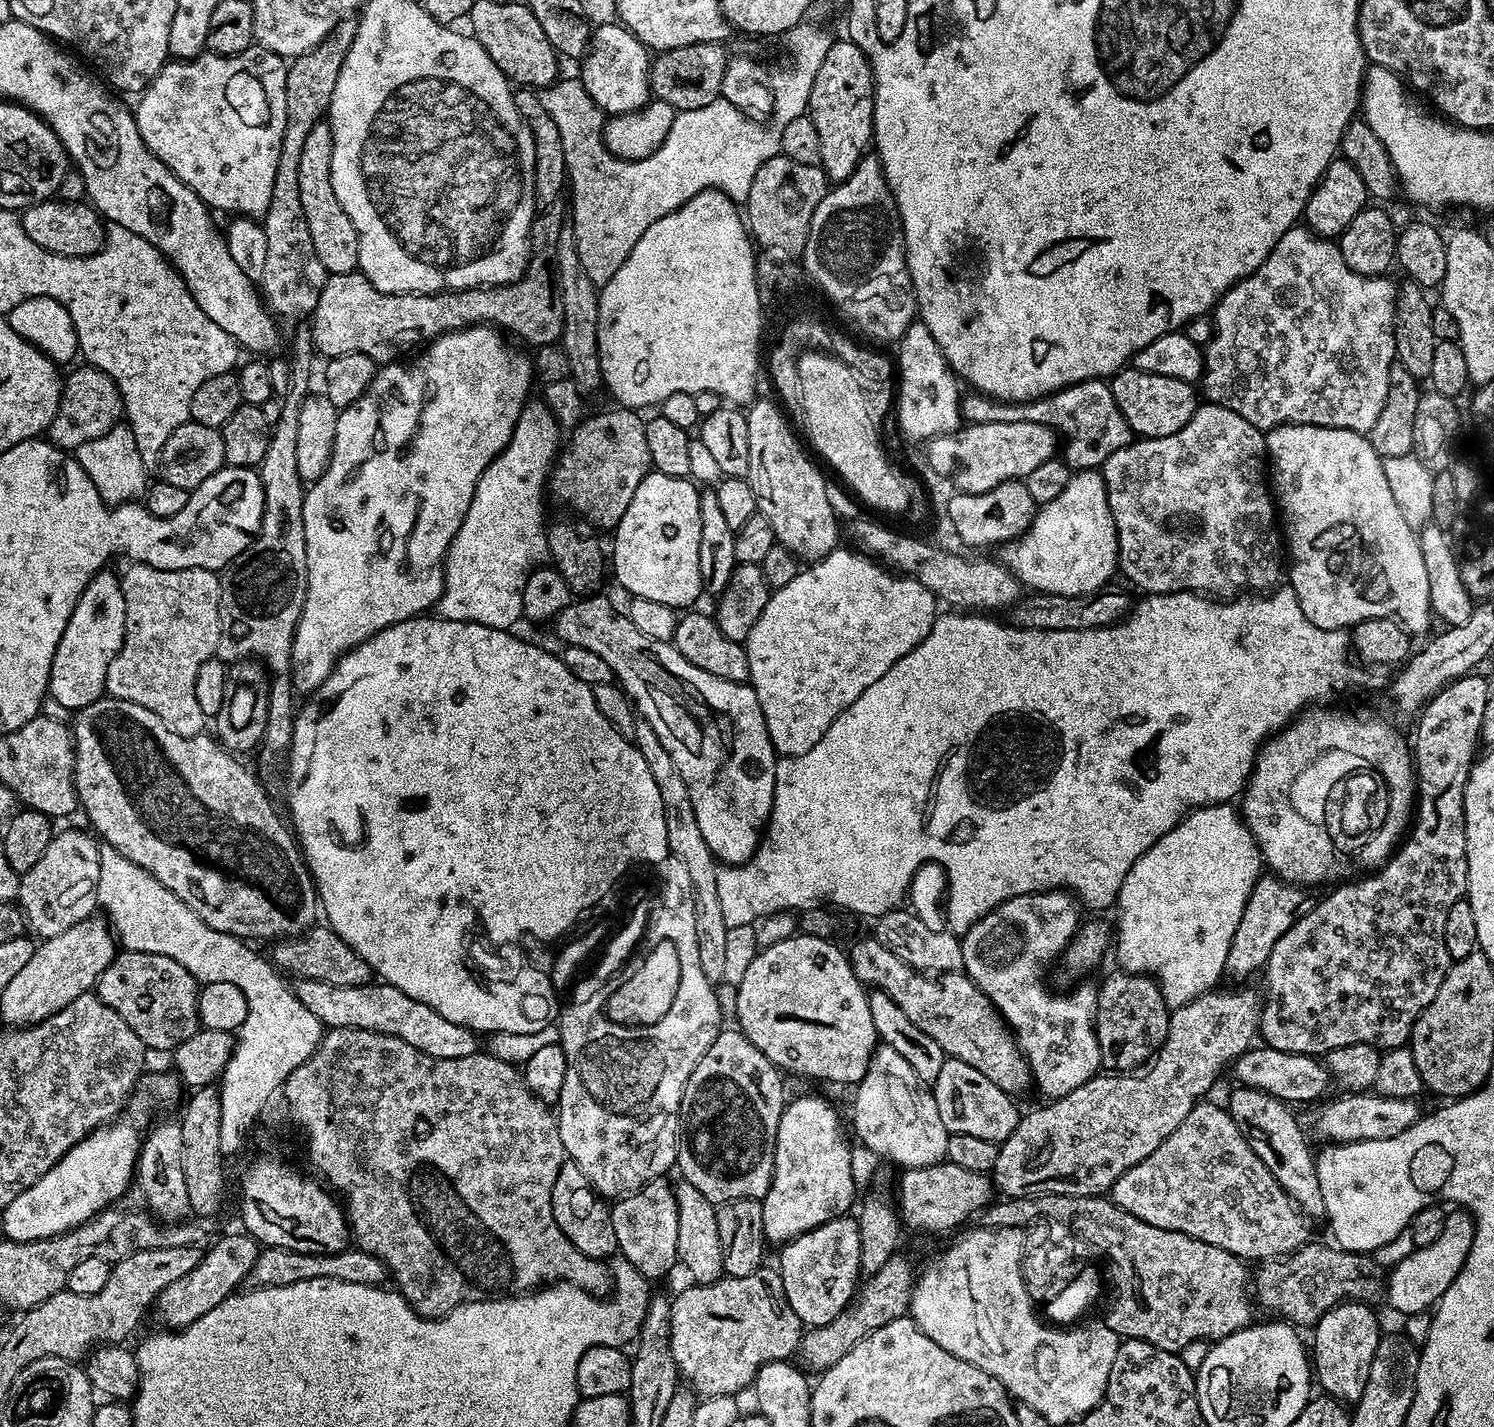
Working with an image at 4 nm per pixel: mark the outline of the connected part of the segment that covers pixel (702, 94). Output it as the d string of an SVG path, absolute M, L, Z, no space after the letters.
M695 44L678 46L669 52L661 52L651 61L648 70L648 87L655 99L669 104L677 112L702 110L710 102L721 99L722 74L726 70L730 56L724 53L725 45Z

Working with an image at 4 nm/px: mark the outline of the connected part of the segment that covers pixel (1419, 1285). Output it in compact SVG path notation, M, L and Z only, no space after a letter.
M1452 1210L1445 1215L1444 1229L1430 1246L1413 1247L1409 1256L1404 1256L1392 1272L1386 1276L1386 1297L1388 1304L1396 1312L1405 1317L1415 1312L1429 1311L1439 1301L1440 1295L1454 1282L1454 1278L1462 1270L1466 1258L1470 1254L1470 1246L1474 1242L1476 1221L1467 1210Z

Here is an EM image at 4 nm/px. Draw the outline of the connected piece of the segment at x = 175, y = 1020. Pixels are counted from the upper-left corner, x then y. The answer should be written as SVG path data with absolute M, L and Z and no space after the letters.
M117 951L110 966L98 978L94 992L106 1006L122 1014L126 1026L142 1038L148 1050L157 1048L171 1053L202 1027L198 1014L200 988L196 979L185 966L165 954Z

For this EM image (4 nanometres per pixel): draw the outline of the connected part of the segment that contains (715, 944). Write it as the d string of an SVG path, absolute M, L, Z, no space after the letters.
M637 719L634 743L642 758L646 758L646 766L650 766L650 774L658 785L658 794L662 794L669 853L686 865L690 882L694 882L694 934L698 934L698 962L702 962L702 974L706 974L708 980L719 982L728 968L730 925L723 920L718 903L718 861L710 846L706 846L706 838L702 838L698 818L694 818L694 802L690 802L690 790L686 790L686 782L682 782L682 774L678 774L678 766L674 766L666 746L662 746L658 734L654 734L650 722Z

